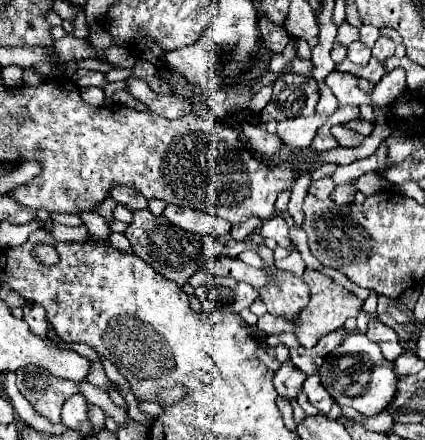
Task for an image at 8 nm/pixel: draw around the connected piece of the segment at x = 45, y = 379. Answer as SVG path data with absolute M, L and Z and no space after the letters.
M26 366L16 372L16 384L32 408L46 416L52 424L60 424L60 410L66 398L76 394L76 384L70 380L56 380L44 368Z

